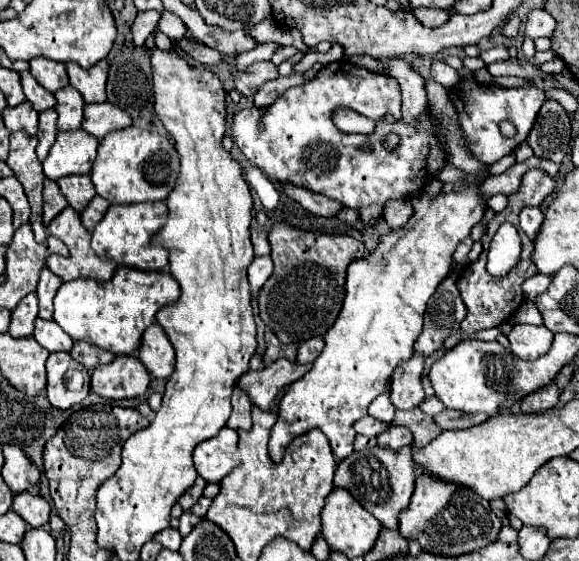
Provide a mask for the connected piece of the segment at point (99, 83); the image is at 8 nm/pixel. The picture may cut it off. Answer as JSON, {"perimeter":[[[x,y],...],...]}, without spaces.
{"perimeter":[[[99,61],[91,69],[83,69],[77,63],[67,63],[67,73],[71,87],[75,87],[85,103],[103,103],[107,99],[105,93],[105,83],[107,83],[107,73],[109,73],[109,63]]]}

